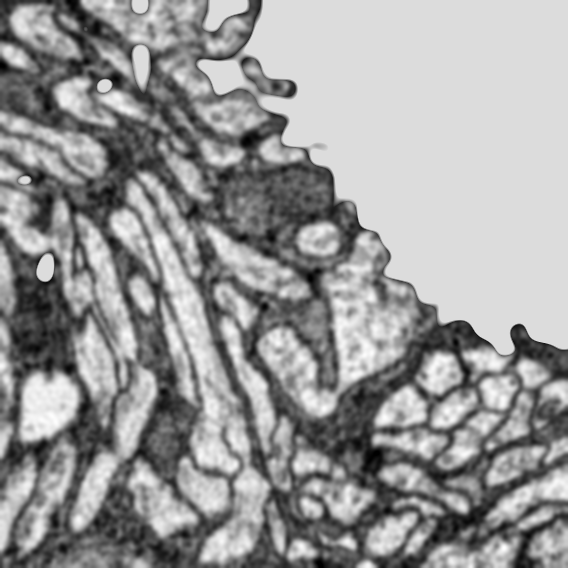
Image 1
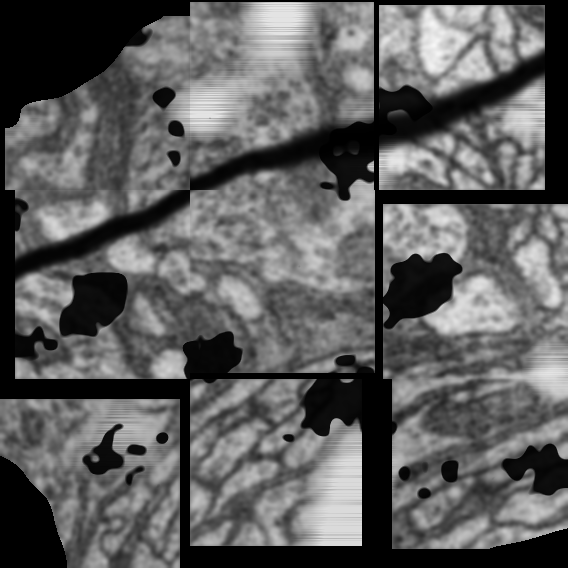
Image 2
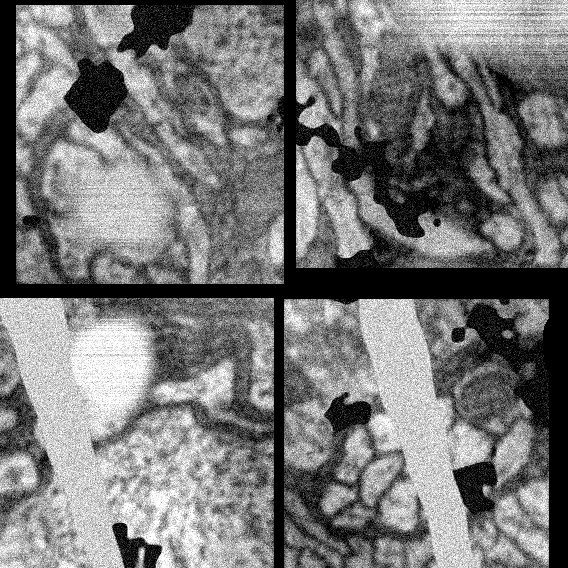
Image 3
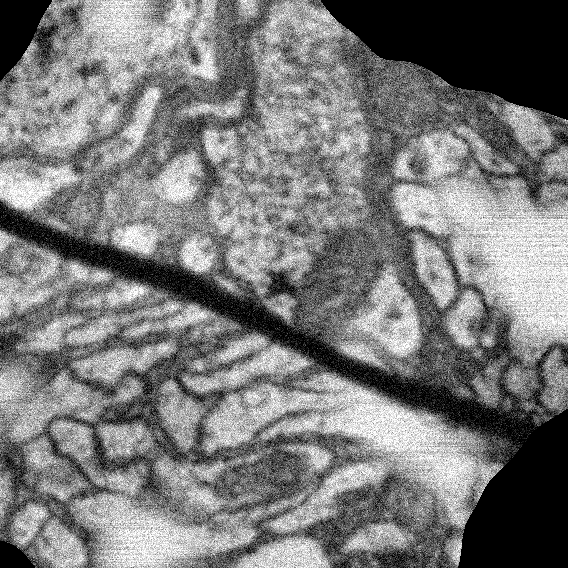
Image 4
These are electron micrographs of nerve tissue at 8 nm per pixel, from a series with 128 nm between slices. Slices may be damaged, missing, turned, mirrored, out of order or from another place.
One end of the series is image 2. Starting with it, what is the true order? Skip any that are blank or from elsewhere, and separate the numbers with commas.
2, 3, 4, 1

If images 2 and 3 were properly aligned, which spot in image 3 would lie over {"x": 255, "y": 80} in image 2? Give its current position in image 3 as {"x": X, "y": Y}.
{"x": 255, "y": 528}

